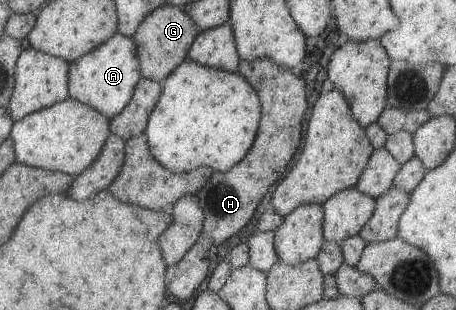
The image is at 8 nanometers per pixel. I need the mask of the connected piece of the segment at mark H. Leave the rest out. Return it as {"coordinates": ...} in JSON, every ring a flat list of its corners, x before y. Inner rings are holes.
{"coordinates":[[269,58,240,60,239,73,252,84,260,98,260,125,248,153,231,170,214,172,209,183,198,193,206,213,203,237,217,246,235,235,253,217,259,199,287,169,301,143,301,121,307,109,301,74,295,75]]}

